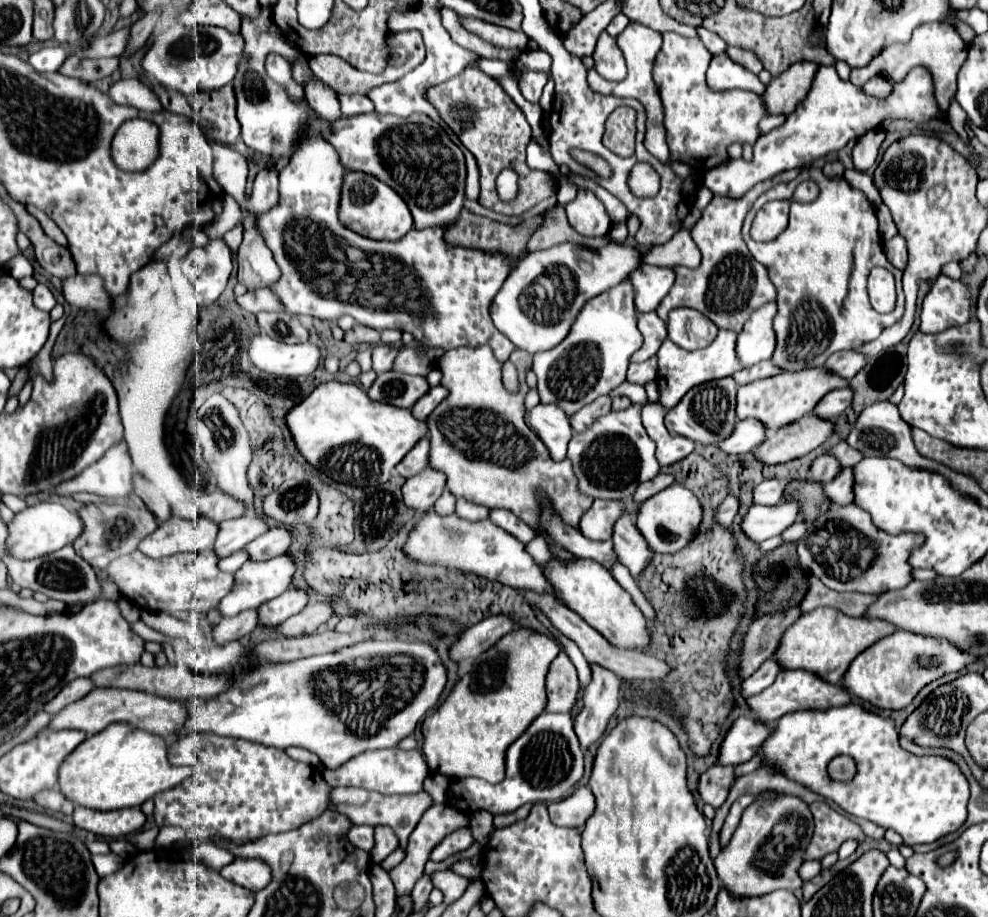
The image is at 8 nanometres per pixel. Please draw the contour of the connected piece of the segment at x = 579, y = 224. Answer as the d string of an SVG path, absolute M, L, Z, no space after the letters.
M580 189L576 199L570 201L566 207L568 223L580 233L588 237L602 235L602 209L604 203L588 189Z

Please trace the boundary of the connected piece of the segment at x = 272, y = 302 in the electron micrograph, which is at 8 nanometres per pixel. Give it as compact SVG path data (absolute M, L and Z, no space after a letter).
M260 289L260 291L248 291L246 295L238 297L240 307L244 307L250 313L260 313L260 311L276 311L284 313L284 305L278 299L278 295L270 289Z

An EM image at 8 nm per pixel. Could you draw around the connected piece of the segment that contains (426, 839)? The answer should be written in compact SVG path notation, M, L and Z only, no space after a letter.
M440 803L440 805L432 805L428 807L428 811L424 811L422 819L418 821L416 829L410 833L410 841L408 841L408 853L406 853L406 859L396 865L392 871L390 871L390 877L394 881L394 887L396 887L396 897L404 897L404 895L410 895L416 881L424 875L424 865L432 853L432 849L450 833L462 829L462 827L468 827L468 815L460 813L460 811L452 811L448 805Z

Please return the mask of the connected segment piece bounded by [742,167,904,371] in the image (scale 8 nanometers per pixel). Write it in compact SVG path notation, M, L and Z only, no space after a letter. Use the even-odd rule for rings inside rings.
M808 167L792 183L780 183L780 187L772 187L754 203L742 227L742 237L750 253L754 255L756 261L768 267L770 279L778 289L778 299L776 299L778 313L774 317L774 331L778 343L776 343L772 363L782 367L784 371L822 367L832 353L844 349L856 349L862 343L876 339L882 333L882 329L894 325L904 315L902 271L898 271L886 259L882 261L880 267L888 269L896 279L896 291L898 291L896 309L888 315L880 315L872 309L868 297L860 299L862 307L858 305L856 309L854 305L850 307L842 303L844 295L848 295L848 275L854 269L854 243L882 243L882 239L876 211L868 201L868 197L860 189L852 187L850 183L848 187L840 187L836 179L844 179L844 177L830 179L820 171L822 169L818 167ZM806 179L812 181L828 179L828 181L824 181L824 187L820 187L820 195L812 203L792 201L790 223L778 235L778 239L770 243L754 241L748 235L748 231L754 215L764 205L764 199L792 199L792 191L798 187L800 181ZM820 319L838 319L838 321L820 321Z

